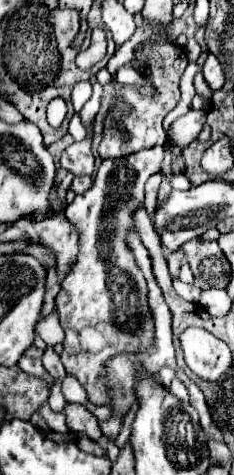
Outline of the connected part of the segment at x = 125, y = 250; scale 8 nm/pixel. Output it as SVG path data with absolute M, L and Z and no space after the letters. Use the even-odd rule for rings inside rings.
M163 146L139 150L123 158L103 160L103 164L95 174L91 190L87 190L83 196L75 196L73 204L65 208L65 216L75 226L79 236L79 256L73 270L65 276L61 284L61 292L57 294L61 328L65 330L65 340L63 340L65 350L61 354L61 362L67 374L71 374L81 382L89 402L97 406L111 406L111 396L109 392L103 390L103 386L109 386L107 362L117 354L125 354L125 352L139 354L139 352L147 352L153 346L155 320L147 302L147 292L149 292L147 280L143 278L143 272L135 262L133 250L127 246L127 236L133 230L135 212L145 204L145 182L147 178L151 178L155 172L161 170L161 160L163 160Z

